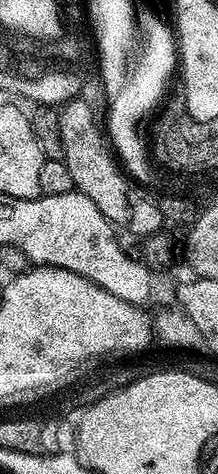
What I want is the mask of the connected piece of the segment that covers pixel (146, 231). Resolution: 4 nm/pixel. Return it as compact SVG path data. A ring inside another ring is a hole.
M81 99L71 100L59 110L62 145L65 147L63 161L66 167L70 167L70 175L76 184L75 192L86 195L86 199L90 199L90 203L94 203L94 207L98 207L98 211L102 211L104 218L111 221L113 226L125 225L134 236L141 239L159 234L160 228L166 225L162 211L159 210L155 200L122 168L101 122L100 125L96 122L96 113L97 110L92 105Z

